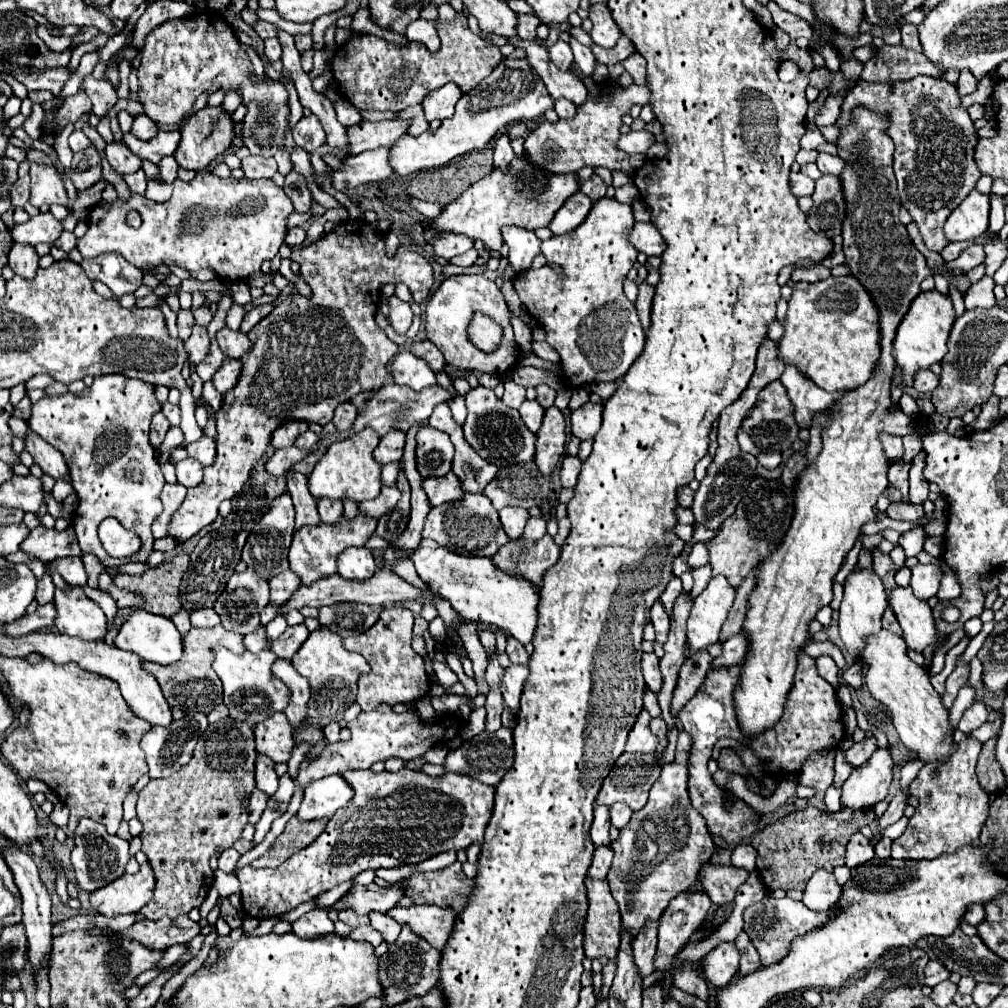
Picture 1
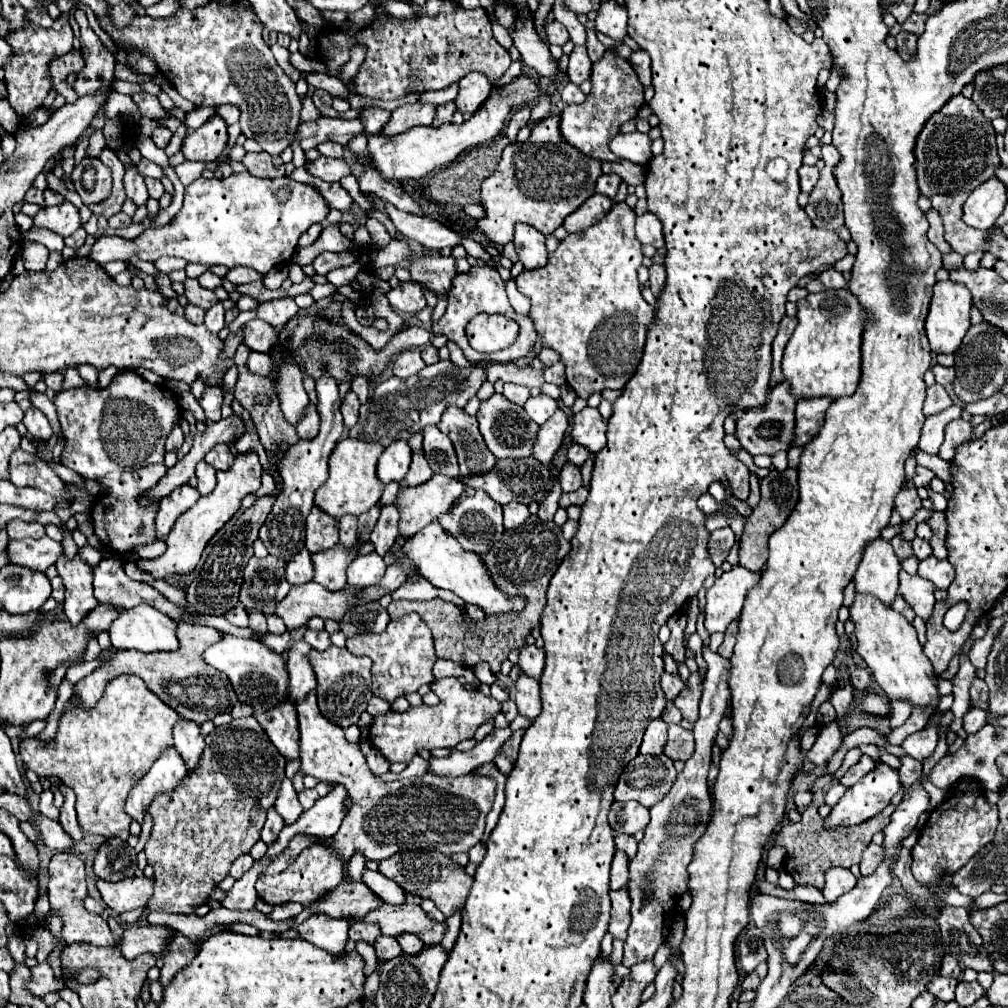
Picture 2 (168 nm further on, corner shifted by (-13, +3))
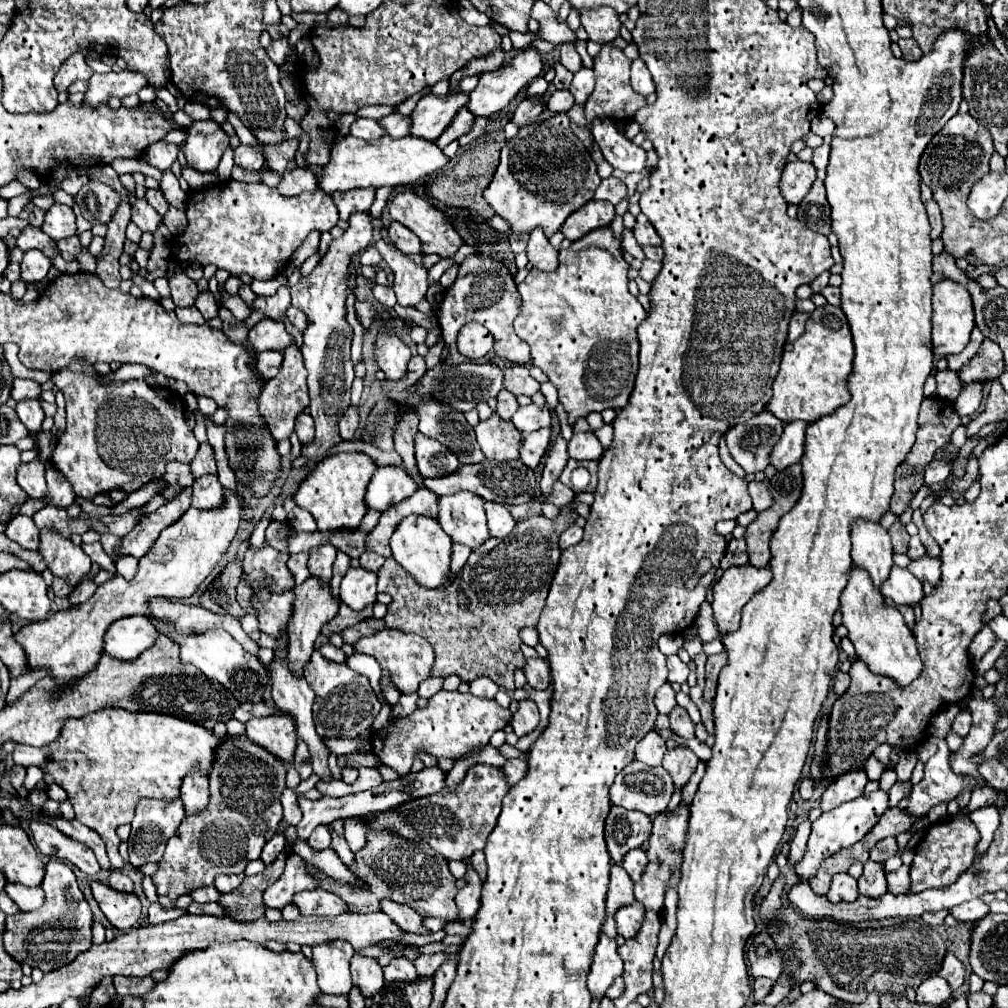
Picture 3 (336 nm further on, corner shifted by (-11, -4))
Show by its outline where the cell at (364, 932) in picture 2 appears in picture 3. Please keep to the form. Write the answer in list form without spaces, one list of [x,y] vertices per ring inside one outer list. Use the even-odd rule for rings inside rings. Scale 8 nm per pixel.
[[[353,953],[351,977],[365,997],[371,997],[373,993],[377,993],[377,989],[385,985],[383,967],[379,965],[379,961],[375,957],[367,957],[361,953]]]

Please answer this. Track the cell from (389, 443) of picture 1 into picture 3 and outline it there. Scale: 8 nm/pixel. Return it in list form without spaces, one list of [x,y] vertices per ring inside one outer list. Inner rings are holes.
[[[383,465],[377,467],[377,471],[373,473],[367,485],[365,503],[369,505],[369,509],[385,511],[389,505],[407,499],[415,489],[417,485],[401,467]]]

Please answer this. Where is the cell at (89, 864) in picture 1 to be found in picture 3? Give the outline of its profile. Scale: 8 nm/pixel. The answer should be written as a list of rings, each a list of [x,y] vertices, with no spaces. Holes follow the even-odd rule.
[[[119,869],[109,871],[107,885],[109,885],[111,889],[115,889],[115,891],[127,891],[127,893],[131,893],[131,891],[133,891],[133,881],[131,881],[125,873],[121,873]]]

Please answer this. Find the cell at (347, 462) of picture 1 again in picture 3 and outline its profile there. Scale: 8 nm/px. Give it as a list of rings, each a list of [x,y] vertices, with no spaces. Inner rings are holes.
[[[365,453],[331,455],[323,463],[319,463],[319,467],[315,467],[315,471],[299,485],[299,491],[293,495],[293,499],[299,507],[307,509],[315,517],[319,531],[357,529],[367,513],[365,489],[375,469],[375,461]]]

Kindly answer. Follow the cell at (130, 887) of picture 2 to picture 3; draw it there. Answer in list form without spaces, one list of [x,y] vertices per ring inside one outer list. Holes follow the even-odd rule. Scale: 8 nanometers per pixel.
[[[97,881],[91,883],[91,889],[95,901],[113,927],[117,927],[119,931],[127,931],[137,923],[141,915],[141,901],[135,893],[121,893]]]

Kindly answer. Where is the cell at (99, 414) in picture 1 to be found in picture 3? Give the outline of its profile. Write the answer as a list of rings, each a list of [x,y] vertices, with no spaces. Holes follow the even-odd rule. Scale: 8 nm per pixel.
[[[73,361],[69,367],[57,371],[53,377],[55,387],[59,387],[65,395],[67,429],[57,441],[51,463],[69,479],[77,497],[93,499],[97,493],[107,493],[113,489],[133,493],[145,483],[161,477],[169,461],[177,459],[181,463],[191,463],[199,443],[185,423],[185,407],[175,391],[151,387],[143,379],[107,385],[98,379],[99,376],[91,363]]]

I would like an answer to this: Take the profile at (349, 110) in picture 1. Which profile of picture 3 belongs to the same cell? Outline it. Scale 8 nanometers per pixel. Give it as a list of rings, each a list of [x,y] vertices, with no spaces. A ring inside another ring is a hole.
[[[391,113],[391,115],[385,115],[379,119],[381,127],[385,127],[385,133],[393,139],[401,139],[401,137],[407,137],[409,135],[409,117],[403,117],[399,113]]]

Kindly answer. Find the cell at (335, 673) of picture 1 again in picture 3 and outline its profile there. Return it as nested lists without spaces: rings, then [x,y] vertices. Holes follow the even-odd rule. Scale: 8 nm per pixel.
[[[317,651],[311,655],[309,663],[305,665],[305,681],[311,685],[311,689],[315,691],[315,705],[313,705],[313,719],[315,719],[315,727],[317,733],[323,737],[347,737],[347,739],[355,739],[361,731],[369,729],[375,715],[381,709],[381,703],[377,699],[377,693],[371,689],[369,679],[357,671],[353,671],[351,667],[347,667],[347,663],[335,663],[329,661],[325,657],[321,657]]]

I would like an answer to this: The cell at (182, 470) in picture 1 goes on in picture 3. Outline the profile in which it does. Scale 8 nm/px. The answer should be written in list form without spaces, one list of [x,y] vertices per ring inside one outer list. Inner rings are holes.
[[[203,475],[193,483],[193,507],[213,509],[223,503],[223,489],[217,475]]]

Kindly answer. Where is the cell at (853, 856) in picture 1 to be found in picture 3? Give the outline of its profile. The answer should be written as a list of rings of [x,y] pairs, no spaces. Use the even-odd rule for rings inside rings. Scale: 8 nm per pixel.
[[[871,859],[865,863],[863,875],[859,877],[859,893],[871,895],[871,897],[879,897],[879,895],[887,893],[887,881],[885,881],[881,863],[875,863]]]

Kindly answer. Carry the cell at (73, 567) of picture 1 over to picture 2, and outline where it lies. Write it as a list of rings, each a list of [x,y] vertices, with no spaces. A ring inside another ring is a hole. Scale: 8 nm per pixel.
[[[105,558],[99,566],[93,568],[93,588],[95,588],[95,598],[99,602],[111,602],[115,606],[121,606],[121,608],[135,608],[139,604],[149,604],[153,608],[157,608],[159,612],[163,612],[165,616],[169,616],[173,622],[183,622],[185,616],[199,616],[199,612],[187,604],[187,606],[181,606],[181,604],[173,604],[171,600],[167,600],[161,592],[157,592],[153,586],[145,584],[145,582],[135,582],[131,580],[129,576],[125,576],[123,568],[121,568],[121,560],[119,558]]]

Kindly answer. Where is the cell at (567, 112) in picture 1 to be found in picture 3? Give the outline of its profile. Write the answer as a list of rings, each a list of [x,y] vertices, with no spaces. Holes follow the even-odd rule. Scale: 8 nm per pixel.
[[[553,91],[547,101],[547,109],[553,113],[567,113],[573,105],[575,105],[575,99],[571,91]]]

